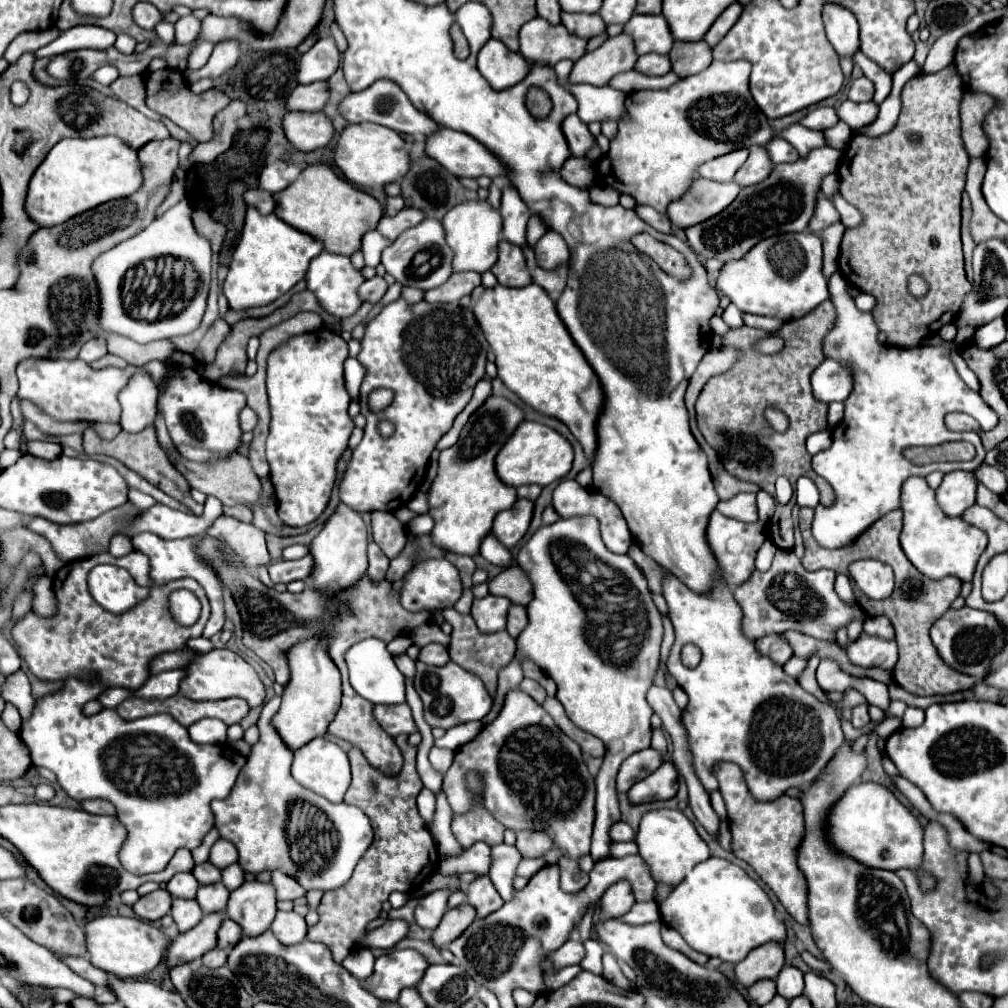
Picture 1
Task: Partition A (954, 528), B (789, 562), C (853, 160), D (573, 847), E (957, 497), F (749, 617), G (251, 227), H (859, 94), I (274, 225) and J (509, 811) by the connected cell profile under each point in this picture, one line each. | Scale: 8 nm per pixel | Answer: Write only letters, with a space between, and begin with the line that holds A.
A
B F
C
D J
E
G I
H

